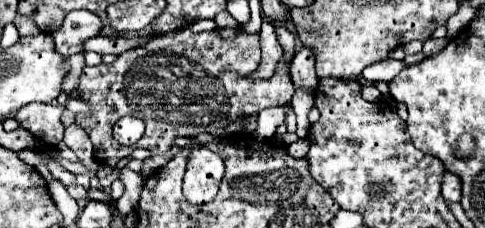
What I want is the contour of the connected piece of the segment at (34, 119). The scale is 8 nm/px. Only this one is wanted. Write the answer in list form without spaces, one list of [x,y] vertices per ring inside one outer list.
[[[30,104],[16,112],[20,128],[26,128],[34,138],[48,146],[58,146],[64,134],[64,124],[60,120],[64,106],[52,104]]]

